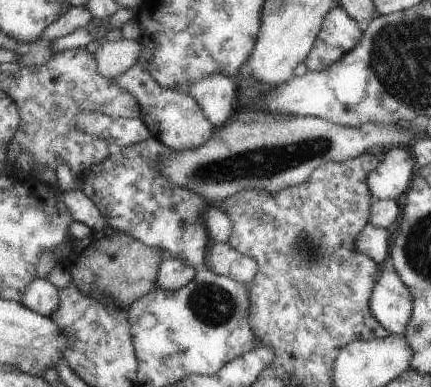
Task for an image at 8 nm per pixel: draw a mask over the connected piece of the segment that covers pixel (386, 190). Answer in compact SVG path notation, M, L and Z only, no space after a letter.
M391 145L380 157L380 164L368 175L367 185L377 200L397 200L410 188L414 157L410 146Z

